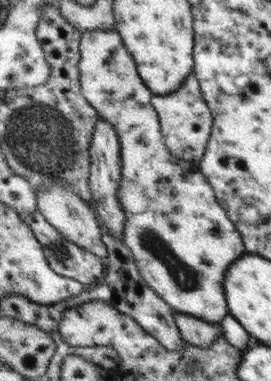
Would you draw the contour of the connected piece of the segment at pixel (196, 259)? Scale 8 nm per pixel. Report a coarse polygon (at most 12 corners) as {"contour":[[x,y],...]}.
{"contour":[[117,29],[82,33],[82,92],[122,142],[123,241],[175,312],[220,325],[248,253],[167,147]]}

